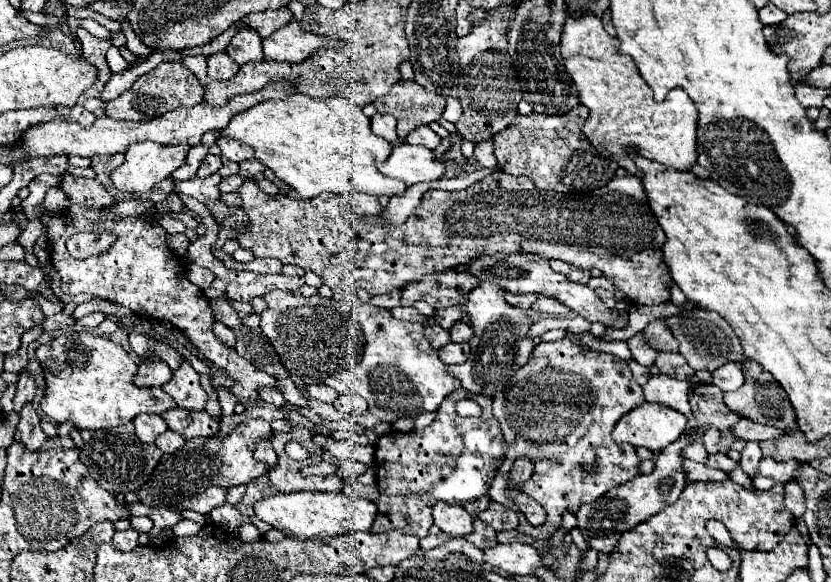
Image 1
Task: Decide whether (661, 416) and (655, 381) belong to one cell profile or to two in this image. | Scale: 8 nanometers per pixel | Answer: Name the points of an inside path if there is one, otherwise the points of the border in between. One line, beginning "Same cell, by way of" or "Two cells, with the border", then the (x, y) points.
Two cells, with the border (645, 401), (663, 404), (685, 414), (688, 422), (683, 434)

